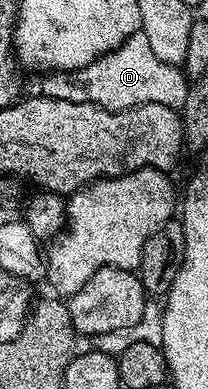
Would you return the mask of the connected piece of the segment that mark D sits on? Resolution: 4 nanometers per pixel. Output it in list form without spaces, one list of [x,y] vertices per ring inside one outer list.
[[[141,30],[128,37],[128,41],[124,41],[116,50],[99,57],[96,62],[78,71],[56,71],[43,79],[46,80],[40,87],[41,94],[56,101],[94,103],[110,111],[123,111],[146,102],[180,109],[186,104],[188,90],[186,75],[175,64],[160,61],[160,57],[152,53],[152,45]]]

